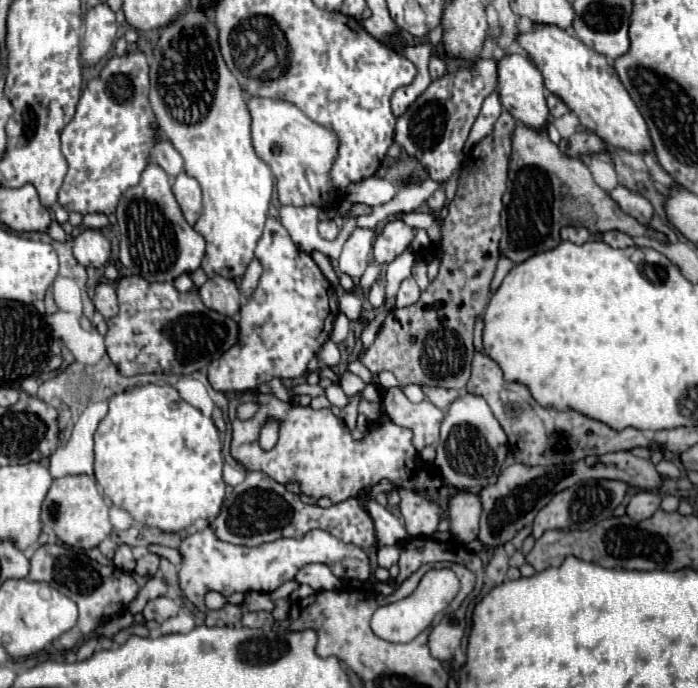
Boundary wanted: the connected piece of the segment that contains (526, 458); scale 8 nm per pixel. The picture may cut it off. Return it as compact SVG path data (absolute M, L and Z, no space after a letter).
M475 352L475 358L471 362L471 378L467 382L467 392L481 394L487 404L491 406L495 418L503 426L509 448L515 458L515 462L523 462L527 466L551 466L561 462L575 462L583 460L589 454L605 454L605 452L619 452L619 450L631 450L635 446L651 446L651 436L647 436L641 430L625 428L623 432L617 432L609 428L607 424L587 418L585 414L579 414L575 410L555 410L545 408L531 396L529 388L519 382L505 382L501 368L497 362L493 362L483 352Z

